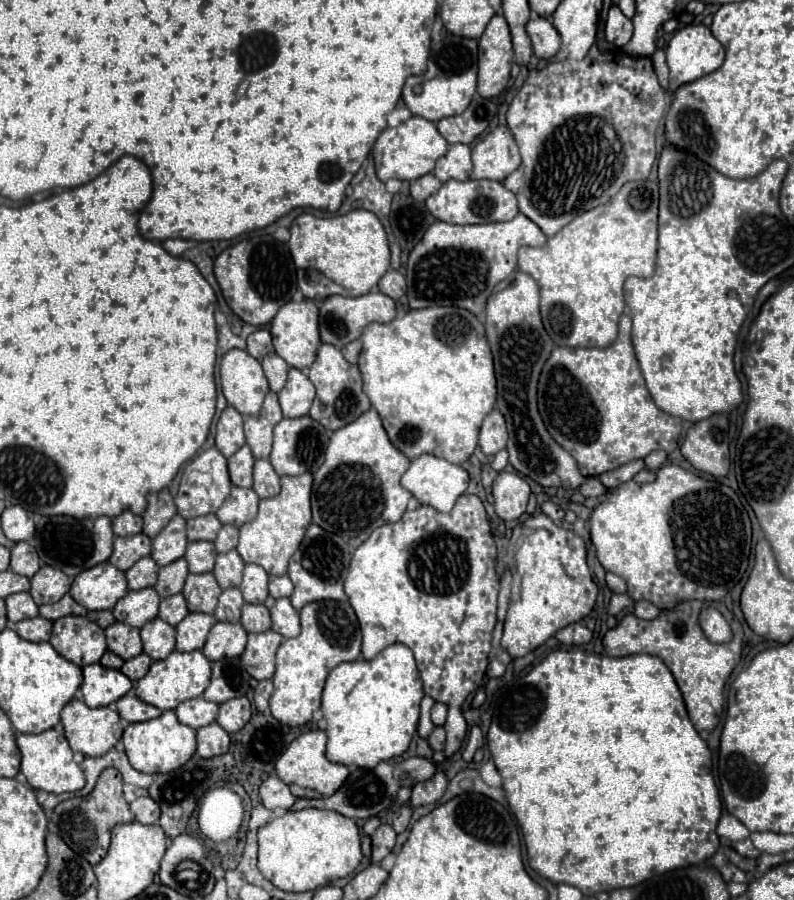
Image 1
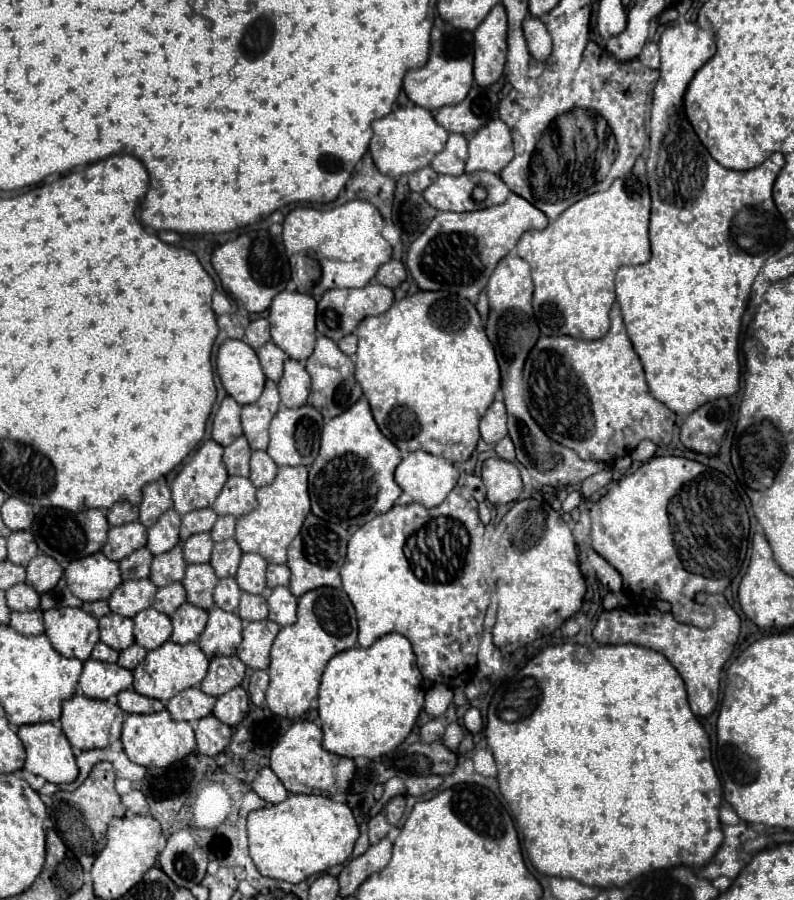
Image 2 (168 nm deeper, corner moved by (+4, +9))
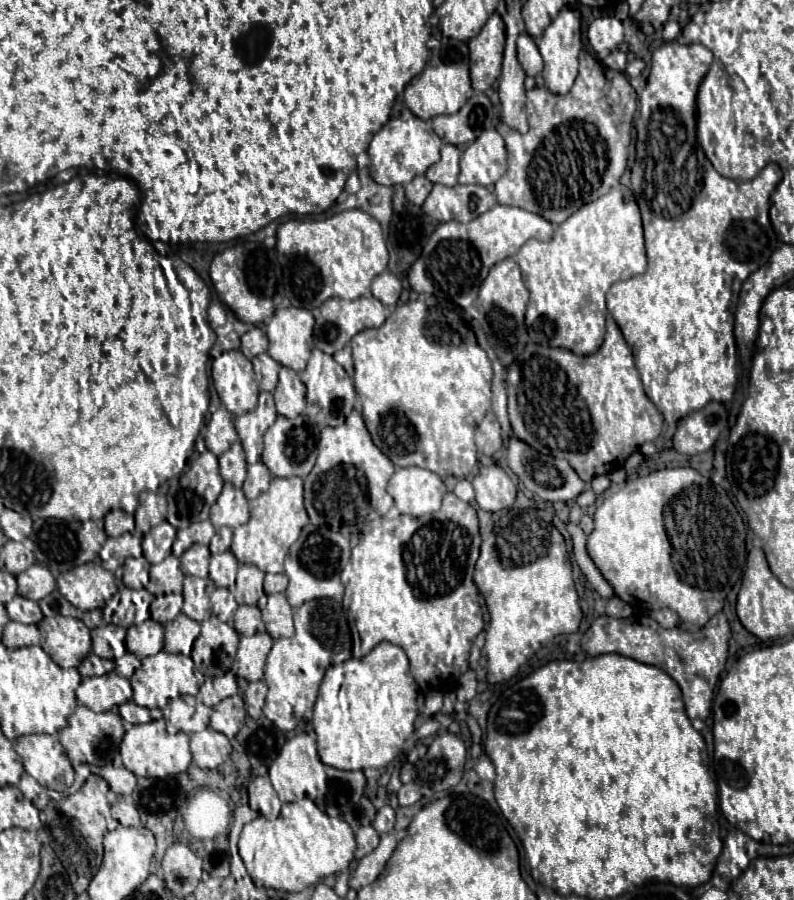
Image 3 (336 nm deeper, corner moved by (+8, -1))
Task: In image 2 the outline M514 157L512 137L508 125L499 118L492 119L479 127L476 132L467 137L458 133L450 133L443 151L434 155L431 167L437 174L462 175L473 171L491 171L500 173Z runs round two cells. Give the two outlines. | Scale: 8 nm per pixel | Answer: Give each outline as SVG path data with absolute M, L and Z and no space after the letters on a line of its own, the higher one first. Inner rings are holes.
M499 118L492 119L468 137L468 159L465 172L491 171L500 173L514 157L508 125Z
M450 133L443 151L434 155L431 167L437 174L462 175L468 159L468 137Z

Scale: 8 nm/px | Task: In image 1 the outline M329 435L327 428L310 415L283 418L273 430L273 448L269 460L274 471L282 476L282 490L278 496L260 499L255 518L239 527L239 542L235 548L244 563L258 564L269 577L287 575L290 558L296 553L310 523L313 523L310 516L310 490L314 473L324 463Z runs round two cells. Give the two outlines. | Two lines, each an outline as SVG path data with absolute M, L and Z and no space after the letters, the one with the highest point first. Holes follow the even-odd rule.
M310 415L298 418L283 418L276 424L273 430L273 448L270 454L270 464L274 471L280 476L299 476L304 472L311 472L313 475L324 463L326 448L329 444L327 428L316 422Z
M304 472L299 476L285 475L280 478L280 484L282 484L280 494L260 499L255 518L239 527L239 542L235 548L244 563L258 564L264 568L269 577L287 575L290 558L296 553L310 523L313 523L310 516L313 474Z

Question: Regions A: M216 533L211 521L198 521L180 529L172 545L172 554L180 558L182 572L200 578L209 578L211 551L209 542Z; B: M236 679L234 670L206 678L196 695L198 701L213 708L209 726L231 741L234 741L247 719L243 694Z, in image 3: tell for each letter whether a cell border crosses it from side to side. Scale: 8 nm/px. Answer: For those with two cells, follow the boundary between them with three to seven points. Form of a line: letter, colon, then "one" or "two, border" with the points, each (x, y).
A: two, border (208, 546), (206, 544), (194, 543), (180, 557)
B: two, border (240, 693), (227, 696), (213, 708)

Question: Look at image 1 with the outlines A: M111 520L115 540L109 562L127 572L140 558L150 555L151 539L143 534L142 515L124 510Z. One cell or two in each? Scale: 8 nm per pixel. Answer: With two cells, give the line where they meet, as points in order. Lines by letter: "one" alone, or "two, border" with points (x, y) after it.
A: two, border (142, 533), (128, 535), (115, 537)

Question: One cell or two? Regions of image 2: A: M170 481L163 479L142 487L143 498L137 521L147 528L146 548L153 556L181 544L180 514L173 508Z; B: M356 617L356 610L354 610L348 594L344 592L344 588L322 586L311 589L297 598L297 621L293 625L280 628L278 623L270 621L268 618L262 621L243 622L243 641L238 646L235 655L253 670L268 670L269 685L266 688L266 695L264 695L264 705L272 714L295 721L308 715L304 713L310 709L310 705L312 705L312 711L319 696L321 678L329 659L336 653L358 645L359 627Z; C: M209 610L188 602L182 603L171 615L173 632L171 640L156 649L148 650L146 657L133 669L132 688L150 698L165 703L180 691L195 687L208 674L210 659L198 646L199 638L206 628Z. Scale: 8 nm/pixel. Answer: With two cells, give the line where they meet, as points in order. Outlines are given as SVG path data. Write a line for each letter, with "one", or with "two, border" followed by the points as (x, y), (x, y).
A: two, border (173, 508), (168, 508), (147, 528)
B: two, border (280, 628), (270, 647), (270, 660), (267, 669)
C: two, border (170, 640), (182, 644), (193, 641), (197, 642)

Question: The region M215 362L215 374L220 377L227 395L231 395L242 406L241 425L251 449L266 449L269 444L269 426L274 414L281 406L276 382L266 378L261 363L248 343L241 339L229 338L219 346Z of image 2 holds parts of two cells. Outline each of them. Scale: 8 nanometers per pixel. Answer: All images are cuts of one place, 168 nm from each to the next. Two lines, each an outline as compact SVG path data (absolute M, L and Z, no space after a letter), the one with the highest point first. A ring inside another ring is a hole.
M234 338L226 339L219 347L214 368L227 395L240 406L255 403L267 380L256 350L244 340Z
M267 379L261 397L241 410L241 425L251 449L266 449L269 444L269 426L281 406L276 382Z

